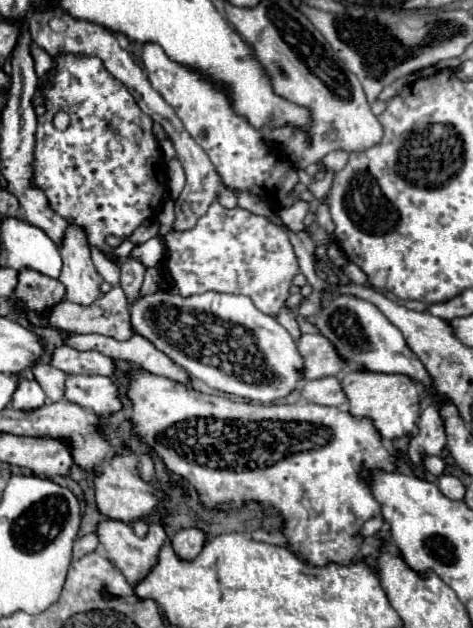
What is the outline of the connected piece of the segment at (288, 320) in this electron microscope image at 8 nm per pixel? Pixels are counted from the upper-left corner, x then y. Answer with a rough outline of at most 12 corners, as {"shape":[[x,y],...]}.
{"shape":[[283,308],[275,318],[293,338],[299,338],[295,314]]}

